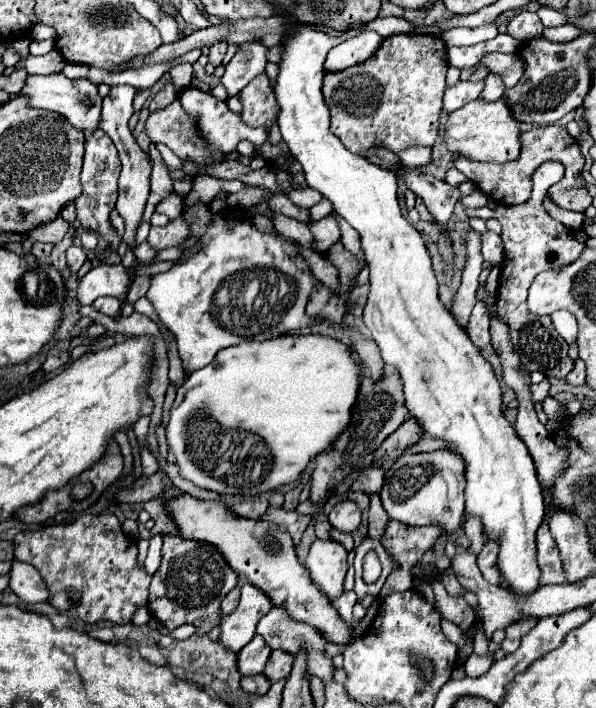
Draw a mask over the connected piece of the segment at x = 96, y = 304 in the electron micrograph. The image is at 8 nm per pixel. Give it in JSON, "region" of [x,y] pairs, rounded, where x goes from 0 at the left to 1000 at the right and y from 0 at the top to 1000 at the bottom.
{"region":[[[171,418],[171,421],[161,421],[154,427],[154,435],[164,438],[164,441],[171,441],[171,444],[178,444],[178,446],[188,446],[191,449],[198,444],[198,438],[201,438],[201,427],[198,427],[198,421]]]}

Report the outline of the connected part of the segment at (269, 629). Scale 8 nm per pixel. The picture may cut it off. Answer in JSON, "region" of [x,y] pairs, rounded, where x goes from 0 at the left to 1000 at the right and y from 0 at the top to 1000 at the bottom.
{"region":[[[456,859],[430,887],[430,895],[446,904],[446,910],[463,918],[477,918],[490,927],[497,927],[503,918],[513,921],[513,946],[520,955],[534,955],[540,960],[557,960],[557,929],[544,927],[547,904],[540,895],[520,881],[507,881],[497,876],[487,876],[473,859]]]}

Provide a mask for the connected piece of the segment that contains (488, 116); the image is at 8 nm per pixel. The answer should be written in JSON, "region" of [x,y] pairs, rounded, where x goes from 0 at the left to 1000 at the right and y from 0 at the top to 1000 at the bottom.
{"region":[[[795,141],[772,155],[758,158],[745,178],[745,203],[748,212],[762,220],[779,220],[785,226],[802,229],[856,229],[866,226],[872,215],[872,184],[869,172],[856,164],[856,153],[849,153],[846,141],[832,141],[826,147],[815,147],[812,141]]]}

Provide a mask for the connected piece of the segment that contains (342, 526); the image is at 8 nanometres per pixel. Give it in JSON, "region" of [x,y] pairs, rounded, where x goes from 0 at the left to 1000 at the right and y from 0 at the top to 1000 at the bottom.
{"region":[[[574,706],[560,712],[550,729],[554,740],[574,751],[594,751],[604,743],[604,732],[607,732],[607,723],[591,706]]]}

